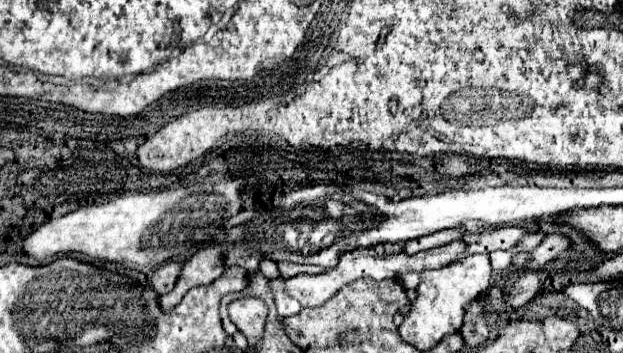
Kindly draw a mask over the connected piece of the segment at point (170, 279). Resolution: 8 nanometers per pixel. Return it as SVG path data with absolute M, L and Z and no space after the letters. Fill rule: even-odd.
M168 260L168 262L160 264L160 266L150 274L148 284L150 284L158 294L168 294L168 292L174 288L180 272L182 272L182 264L180 264L180 262L174 262L174 260Z

